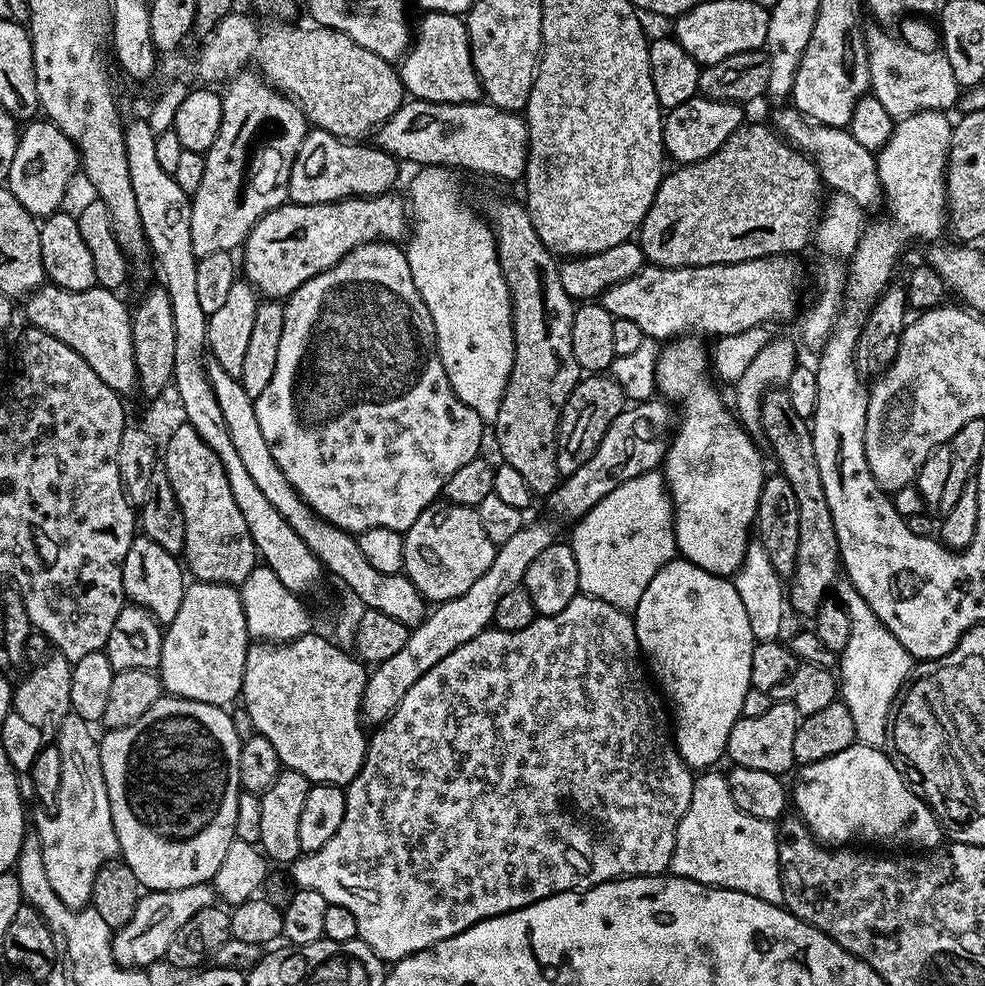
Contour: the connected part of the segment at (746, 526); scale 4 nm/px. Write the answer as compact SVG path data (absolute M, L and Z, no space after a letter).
M685 334L665 343L656 360L656 388L659 395L673 405L680 404L678 423L664 456L662 471L666 491L672 497L677 553L710 574L732 578L742 568L750 545L748 535L751 537L754 532L758 498L762 494L766 469L755 442L748 437L751 436L749 429L737 420L728 404L728 408L724 405L719 390L712 385L710 352L707 347L704 349L703 342L699 335Z

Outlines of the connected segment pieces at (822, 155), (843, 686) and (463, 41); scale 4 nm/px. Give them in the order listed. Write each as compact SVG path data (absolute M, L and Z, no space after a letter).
M780 106L773 114L770 124L779 132L792 147L808 156L814 162L814 166L820 171L820 179L833 193L854 198L858 206L865 210L871 210L885 203L884 187L880 185L878 178L878 166L876 165L877 153L866 150L861 146L847 128L835 128L819 124L817 120L810 120L798 111L795 106Z
M837 583L834 592L846 614L850 614L850 642L846 642L846 650L838 660L838 692L854 717L857 741L883 749L888 739L888 715L892 703L904 679L911 675L914 661L906 646L890 634L853 584Z
M425 11L424 16L420 20L420 25L415 25L414 39L411 41L410 47L404 54L403 60L399 61L398 71L400 73L400 81L404 83L405 93L409 97L417 100L425 100L426 102L438 102L439 104L474 104L481 99L482 89L480 87L480 79L478 74L474 70L474 62L472 61L472 55L470 54L470 38L468 37L468 25L463 19L455 12L429 12Z

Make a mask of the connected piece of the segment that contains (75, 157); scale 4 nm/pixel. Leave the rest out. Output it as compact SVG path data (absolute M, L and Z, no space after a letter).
M36 118L23 125L19 133L14 162L10 162L10 174L6 181L7 188L14 198L26 206L26 210L37 218L51 216L61 207L64 195L68 192L68 183L72 175L77 175L80 168L80 153L70 138L58 130L58 126L47 118Z

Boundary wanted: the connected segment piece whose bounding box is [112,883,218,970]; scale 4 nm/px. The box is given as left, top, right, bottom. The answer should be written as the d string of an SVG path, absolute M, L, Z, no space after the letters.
M211 883L198 886L186 886L182 890L166 890L165 892L145 891L138 902L138 910L134 910L134 918L126 922L126 926L115 929L112 934L112 953L123 968L147 969L147 964L155 960L163 961L168 954L170 941L174 934L189 918L194 918L198 910L206 910L217 903L216 889Z

